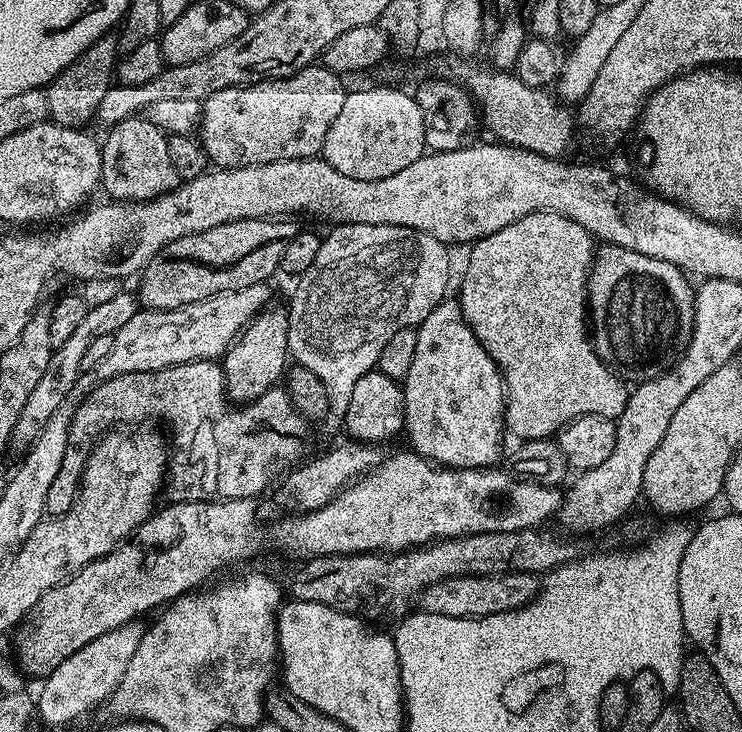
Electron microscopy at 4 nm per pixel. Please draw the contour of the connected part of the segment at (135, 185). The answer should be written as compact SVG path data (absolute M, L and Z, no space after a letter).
M143 115L131 116L111 125L107 129L108 137L102 140L102 174L100 182L103 191L108 191L113 201L135 202L137 200L153 200L167 192L173 192L181 183L180 175L174 170L174 162L170 162L168 136L154 122Z

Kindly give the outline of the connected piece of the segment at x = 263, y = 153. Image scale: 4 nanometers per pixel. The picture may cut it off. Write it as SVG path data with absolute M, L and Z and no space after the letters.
M317 62L286 78L218 90L218 94L210 94L202 101L198 129L200 147L209 161L220 170L269 164L275 160L311 160L319 157L324 150L326 133L342 111L342 102L346 102L348 97L346 87L340 80L343 80L341 73L331 72L323 63Z

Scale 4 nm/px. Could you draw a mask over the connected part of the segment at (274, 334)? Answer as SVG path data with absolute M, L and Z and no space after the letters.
M269 306L249 320L248 325L240 331L236 341L229 346L222 357L224 385L228 391L228 399L233 404L249 404L266 390L277 387L290 364L288 351L288 313L283 307Z

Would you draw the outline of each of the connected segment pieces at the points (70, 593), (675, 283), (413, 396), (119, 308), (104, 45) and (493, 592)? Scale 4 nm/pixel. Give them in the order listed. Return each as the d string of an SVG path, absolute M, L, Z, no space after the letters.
M255 499L165 503L165 508L163 505L149 516L119 548L42 594L30 618L15 633L19 671L29 677L48 676L70 654L82 650L86 642L94 642L94 638L140 618L136 616L143 612L159 609L199 589L203 580L227 564L258 555L264 548L264 536L256 521L256 503Z
M601 243L597 247L592 262L592 275L588 277L588 308L590 309L590 339L592 347L602 358L602 362L608 365L617 376L628 382L639 382L649 380L663 372L665 368L673 363L674 357L685 347L692 331L695 320L695 291L690 283L689 277L678 266L670 262L662 262L662 258L646 258L646 254L638 254L634 250L626 250L622 246Z
M455 299L440 301L416 328L418 343L410 374L402 382L404 389L404 432L411 451L445 468L491 468L499 465L500 451L504 448L504 379L500 367L474 338L474 330L466 322Z
M123 290L106 303L88 309L86 316L82 318L81 325L70 334L69 338L66 338L66 342L62 346L53 349L49 365L46 366L41 381L34 386L29 401L25 403L15 423L11 441L14 448L16 446L20 448L19 450L24 450L31 447L42 427L46 426L46 422L50 420L51 415L54 414L55 410L58 410L58 406L67 403L67 400L71 397L74 382L77 381L80 373L84 370L82 368L82 357L86 354L91 343L97 338L108 337L116 333L122 326L126 326L134 314L139 311L140 304L137 297L133 293L131 295L128 290Z
M115 35L99 36L62 74L58 74L47 85L48 111L51 123L67 128L83 129L84 124L93 123L96 112L106 98L106 90L113 87L114 69L118 63L118 40Z
M510 572L502 576L455 576L425 588L418 597L423 611L446 614L454 620L502 614L510 610L520 610L542 591L542 580L535 572Z

